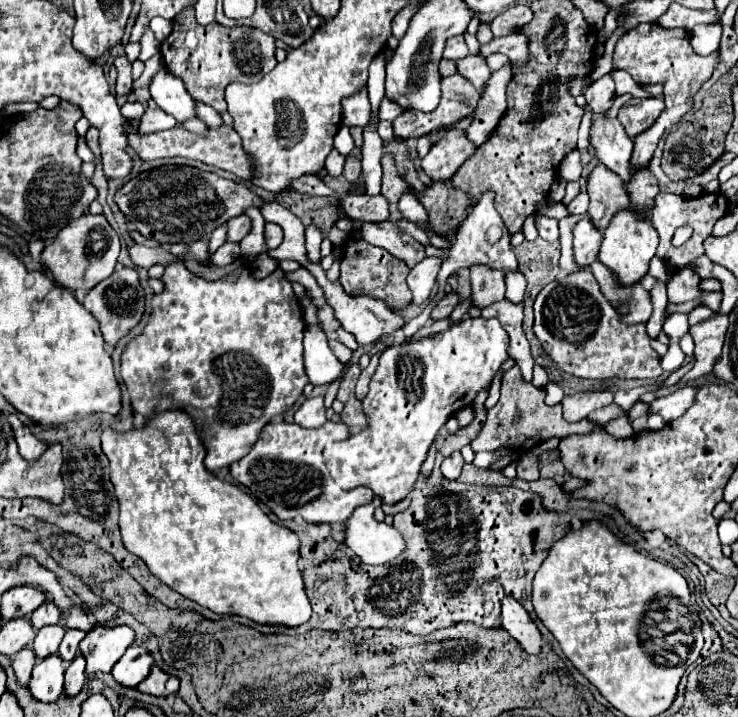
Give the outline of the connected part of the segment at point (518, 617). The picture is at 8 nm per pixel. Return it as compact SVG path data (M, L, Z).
M511 596L503 598L503 604L501 604L501 628L507 630L515 640L519 640L527 652L537 654L541 650L543 642L535 620Z

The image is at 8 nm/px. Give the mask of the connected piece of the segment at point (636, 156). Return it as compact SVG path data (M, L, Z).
M639 24L637 28L621 36L621 40L615 46L613 66L629 72L637 84L663 84L663 98L665 98L665 110L661 112L659 120L655 120L655 124L647 128L647 132L641 132L635 138L635 150L631 158L633 168L649 164L657 148L657 142L693 108L695 94L711 78L717 62L719 52L713 52L711 56L695 54L689 36L683 29L659 28L659 24Z

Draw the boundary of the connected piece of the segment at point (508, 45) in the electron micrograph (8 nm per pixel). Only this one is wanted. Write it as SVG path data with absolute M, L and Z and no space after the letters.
M513 32L507 34L503 38L493 38L489 44L481 46L481 56L487 58L491 52L501 52L509 58L511 64L525 64L527 56L529 56L529 48L527 48L527 36L523 36L521 32Z

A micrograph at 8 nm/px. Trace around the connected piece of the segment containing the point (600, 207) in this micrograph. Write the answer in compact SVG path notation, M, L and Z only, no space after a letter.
M597 164L589 174L587 194L591 198L589 216L599 230L605 230L613 214L627 208L631 202L625 182L619 180L619 176L615 176L615 172L611 172L605 164Z

